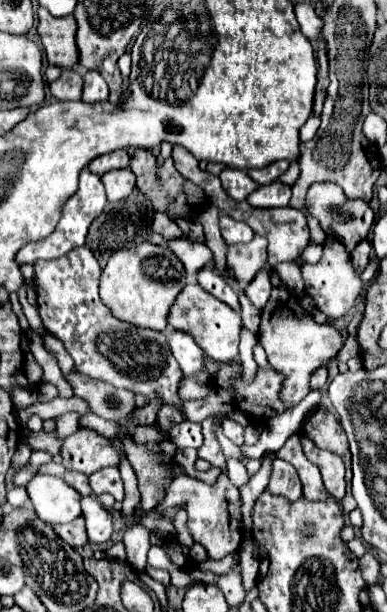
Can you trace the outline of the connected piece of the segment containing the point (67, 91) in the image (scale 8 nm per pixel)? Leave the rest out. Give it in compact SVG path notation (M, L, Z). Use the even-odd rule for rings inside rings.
M66 68L60 78L50 82L50 92L56 100L78 100L82 94L82 72Z

